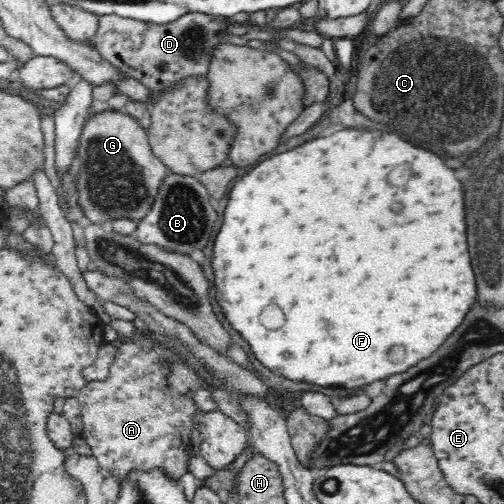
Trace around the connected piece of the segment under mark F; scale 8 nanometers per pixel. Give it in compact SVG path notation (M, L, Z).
M340 130L332 136L304 142L298 148L274 154L272 158L260 162L244 178L236 180L228 192L222 228L218 230L212 244L210 268L214 300L230 328L236 330L240 338L250 346L254 358L262 366L272 370L276 376L284 376L292 382L304 382L322 388L330 386L356 390L368 386L374 380L384 380L389 376L406 372L412 364L418 364L426 356L434 354L438 346L448 338L448 334L462 322L466 310L474 302L476 286L466 248L466 224L462 210L462 190L454 172L446 168L434 154L414 148L398 136L384 132Z

